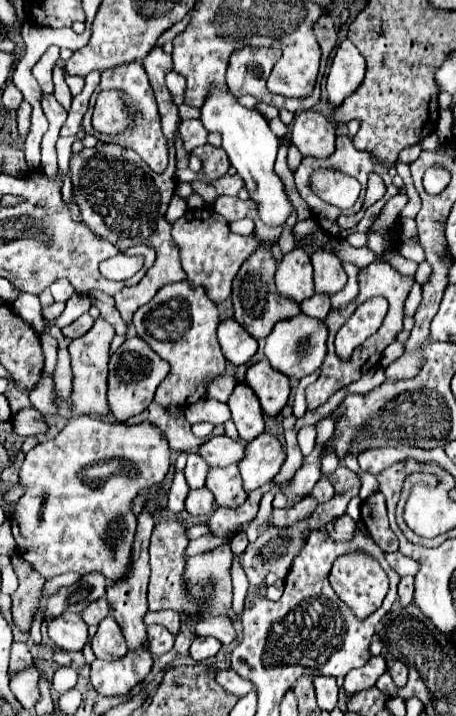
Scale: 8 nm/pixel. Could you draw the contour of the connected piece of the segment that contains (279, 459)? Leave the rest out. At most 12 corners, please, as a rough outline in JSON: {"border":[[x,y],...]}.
{"border":[[272,433],[246,445],[238,463],[250,493],[272,481],[286,459]]}

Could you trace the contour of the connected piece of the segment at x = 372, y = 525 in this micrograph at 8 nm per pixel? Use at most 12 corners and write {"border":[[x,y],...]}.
{"border":[[374,493],[360,505],[362,523],[386,551],[398,551],[386,499]]}

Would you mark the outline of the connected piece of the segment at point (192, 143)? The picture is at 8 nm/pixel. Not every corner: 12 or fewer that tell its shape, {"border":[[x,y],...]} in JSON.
{"border":[[200,119],[180,123],[186,151],[206,143]]}

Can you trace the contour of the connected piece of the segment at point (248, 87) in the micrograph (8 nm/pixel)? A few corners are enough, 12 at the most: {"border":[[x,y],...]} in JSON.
{"border":[[246,45],[230,55],[226,85],[236,95],[292,113],[320,101],[310,97],[284,99],[266,89],[266,77],[282,57],[274,47]]}

